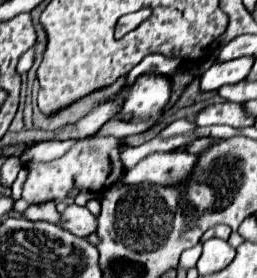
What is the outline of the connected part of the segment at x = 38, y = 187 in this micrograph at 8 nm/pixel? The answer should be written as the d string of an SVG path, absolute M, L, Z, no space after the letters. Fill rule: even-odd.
M103 136L103 138L87 138L77 144L73 144L65 156L53 160L53 162L35 162L29 164L27 180L23 184L23 200L29 204L41 204L49 200L63 200L71 188L79 186L83 192L101 192L111 184L117 184L117 180L123 176L123 162L119 156L121 146L125 146L125 140L115 136ZM115 172L115 178L111 174Z

